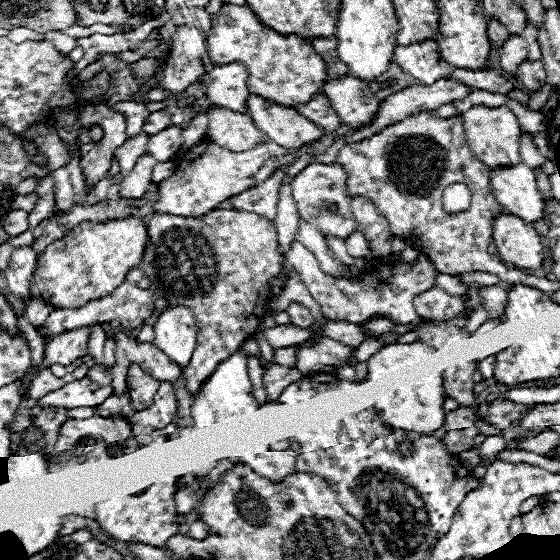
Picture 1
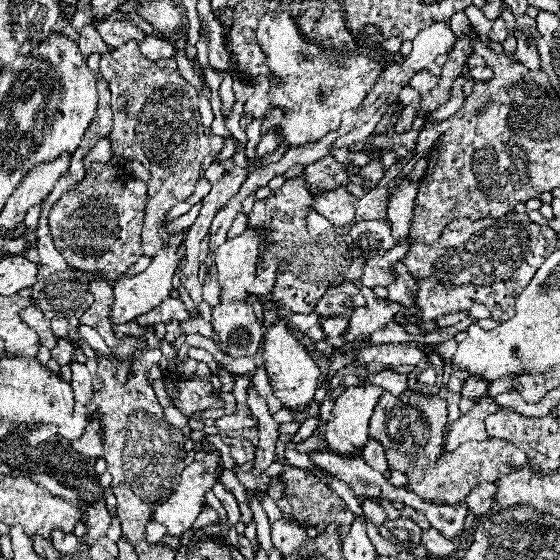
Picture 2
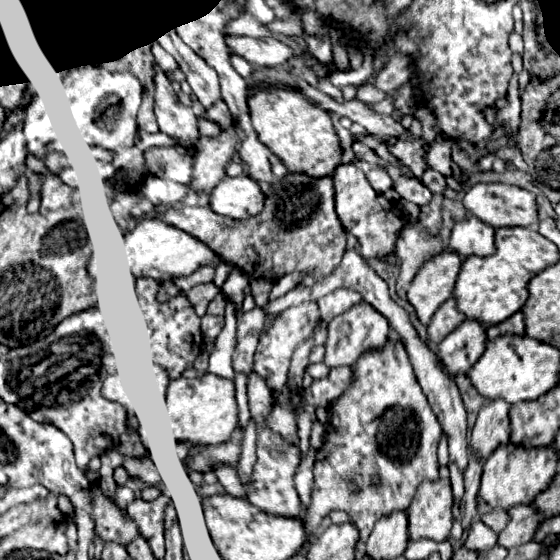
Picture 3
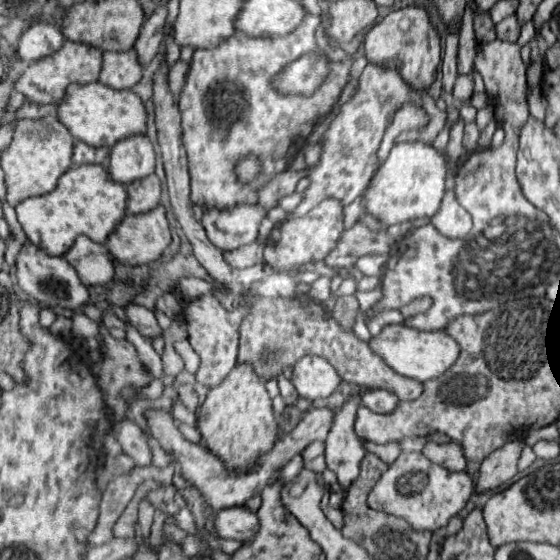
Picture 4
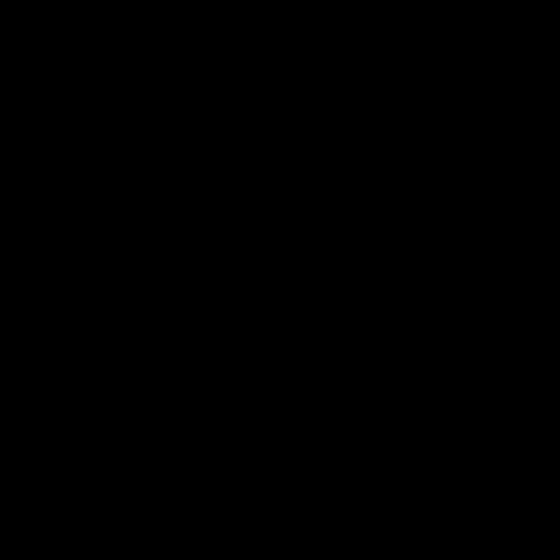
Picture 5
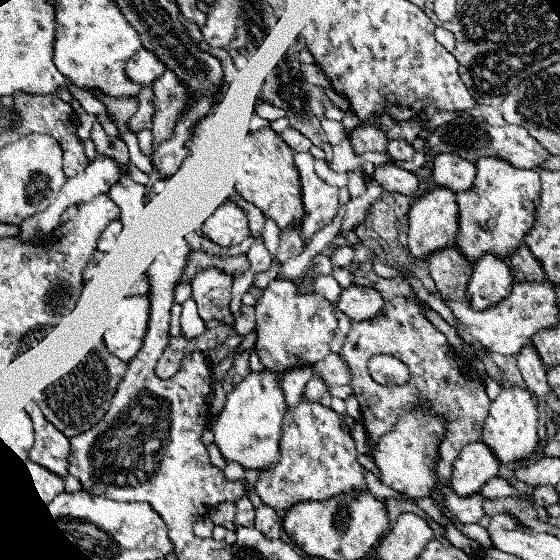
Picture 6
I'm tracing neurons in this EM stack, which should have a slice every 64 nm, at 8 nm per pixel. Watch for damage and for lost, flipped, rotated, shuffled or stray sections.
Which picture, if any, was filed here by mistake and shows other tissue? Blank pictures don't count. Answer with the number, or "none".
2

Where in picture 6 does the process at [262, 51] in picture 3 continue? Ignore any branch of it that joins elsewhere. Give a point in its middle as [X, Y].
[143, 68]

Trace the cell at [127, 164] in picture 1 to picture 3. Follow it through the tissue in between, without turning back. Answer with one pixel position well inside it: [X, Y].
[408, 153]

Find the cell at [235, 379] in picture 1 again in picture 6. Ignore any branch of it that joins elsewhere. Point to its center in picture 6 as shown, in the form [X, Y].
[125, 328]

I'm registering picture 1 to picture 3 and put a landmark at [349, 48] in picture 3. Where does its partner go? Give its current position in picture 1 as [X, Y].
[8, 199]

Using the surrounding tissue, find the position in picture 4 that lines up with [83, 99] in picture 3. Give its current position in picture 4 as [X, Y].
[431, 500]

